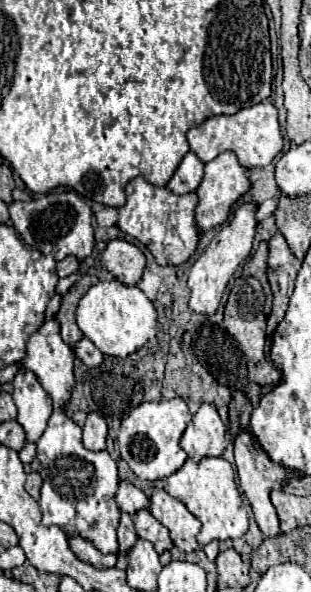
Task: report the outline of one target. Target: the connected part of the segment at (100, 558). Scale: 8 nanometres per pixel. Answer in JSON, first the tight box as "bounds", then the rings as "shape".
{"bounds":[68,537,116,569],"shape":[[[72,537],[72,539],[68,539],[68,543],[70,543],[70,549],[84,561],[84,563],[90,563],[90,565],[94,565],[94,567],[98,567],[98,569],[110,569],[110,567],[114,567],[116,565],[116,553],[100,553],[90,541],[86,541],[86,539],[82,539],[82,537]]]}

